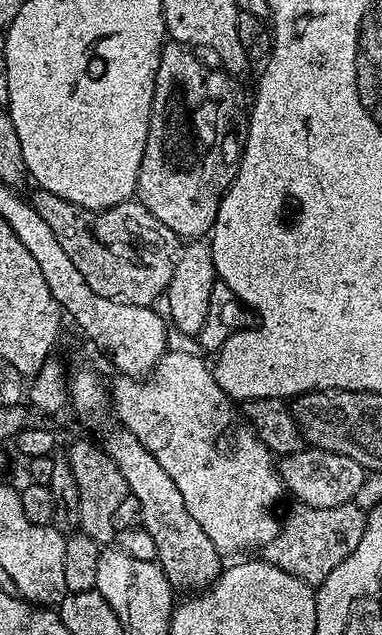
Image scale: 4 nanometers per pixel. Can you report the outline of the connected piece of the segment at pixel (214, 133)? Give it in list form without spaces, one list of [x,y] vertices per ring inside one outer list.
[[[175,41],[165,42],[164,47],[160,50],[158,73],[154,81],[152,112],[148,122],[146,149],[142,153],[142,165],[138,169],[135,193],[135,198],[147,211],[154,213],[154,217],[158,217],[158,221],[162,221],[162,225],[169,227],[176,236],[184,241],[196,241],[211,232],[214,221],[218,217],[218,205],[222,205],[222,197],[230,189],[232,182],[236,180],[236,170],[240,168],[240,152],[242,150],[241,136],[239,134],[236,136],[236,114],[239,113],[240,107],[236,104],[236,87],[232,84],[233,76],[223,69],[217,69],[215,66],[213,66],[214,68],[207,67],[196,55],[199,54],[193,48]]]

